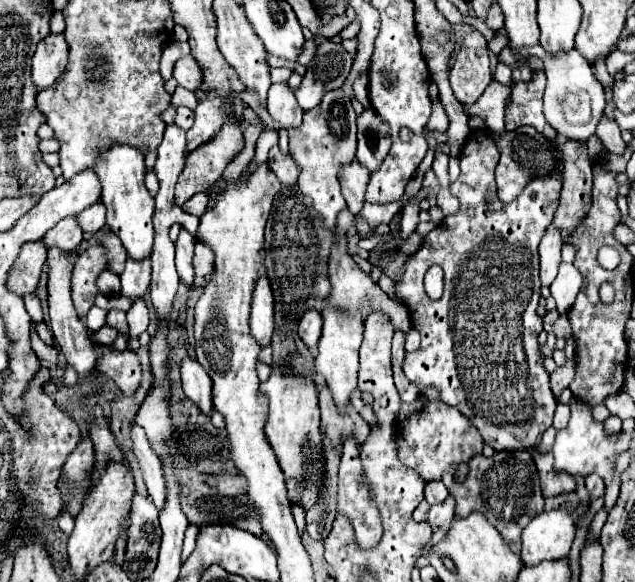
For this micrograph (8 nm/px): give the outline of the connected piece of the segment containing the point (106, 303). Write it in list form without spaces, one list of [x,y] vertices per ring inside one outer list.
[[[103,293],[98,294],[95,298],[95,305],[109,311],[111,309],[119,309],[124,312],[127,312],[135,301],[127,299],[121,295],[105,295]]]

